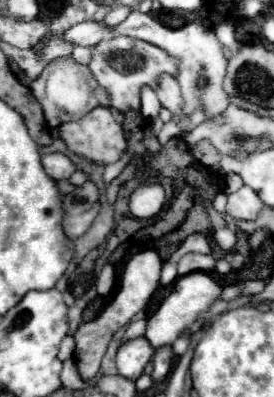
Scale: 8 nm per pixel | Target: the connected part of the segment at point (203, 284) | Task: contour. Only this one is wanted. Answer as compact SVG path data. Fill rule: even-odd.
M191 272L191 276L181 276L175 280L171 294L163 300L163 304L159 306L159 310L147 320L147 332L145 338L153 344L153 348L165 346L165 344L173 344L175 338L189 328L197 316L201 312L205 312L221 294L221 286L217 282L213 282L213 278L205 272Z

